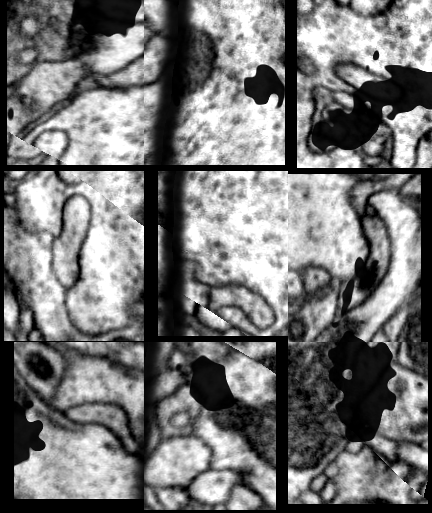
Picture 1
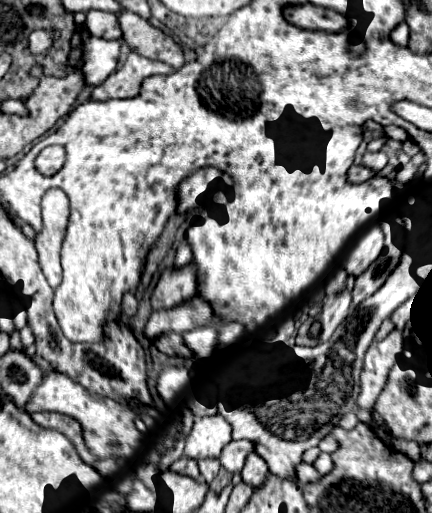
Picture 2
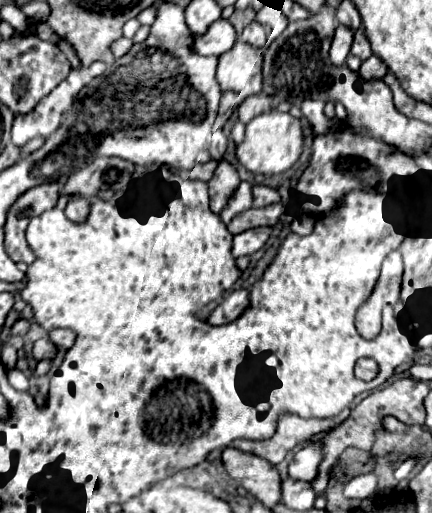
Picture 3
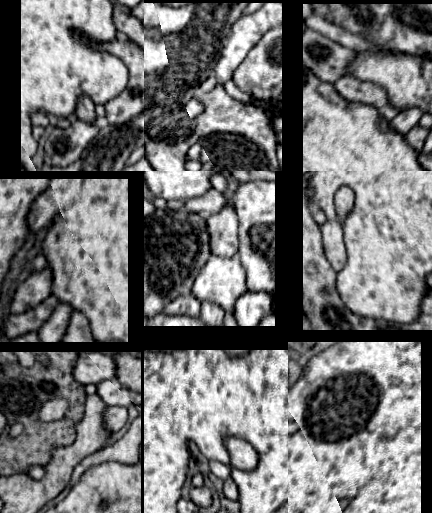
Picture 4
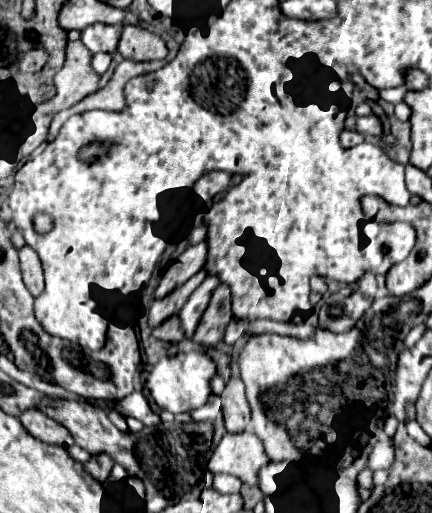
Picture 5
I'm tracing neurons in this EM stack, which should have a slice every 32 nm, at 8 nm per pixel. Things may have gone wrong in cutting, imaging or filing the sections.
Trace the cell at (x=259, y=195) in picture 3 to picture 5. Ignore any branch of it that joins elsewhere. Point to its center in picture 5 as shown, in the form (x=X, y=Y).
(x=169, y=331)

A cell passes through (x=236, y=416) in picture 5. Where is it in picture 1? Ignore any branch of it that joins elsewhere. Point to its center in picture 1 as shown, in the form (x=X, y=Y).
(x=175, y=412)

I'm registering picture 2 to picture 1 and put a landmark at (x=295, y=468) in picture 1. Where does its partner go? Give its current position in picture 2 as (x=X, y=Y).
(x=286, y=440)

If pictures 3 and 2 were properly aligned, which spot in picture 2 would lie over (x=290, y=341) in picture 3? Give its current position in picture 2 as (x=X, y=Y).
(x=133, y=157)

